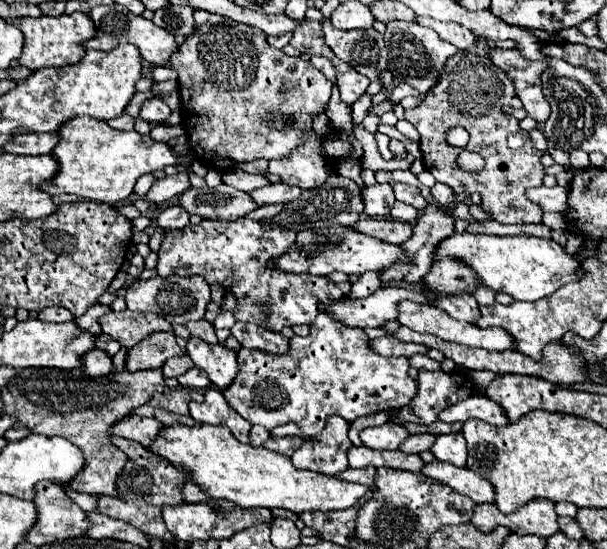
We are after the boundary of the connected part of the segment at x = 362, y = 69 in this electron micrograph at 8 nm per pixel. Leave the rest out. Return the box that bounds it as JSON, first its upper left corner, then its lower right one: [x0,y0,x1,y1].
[323,20,387,94]

